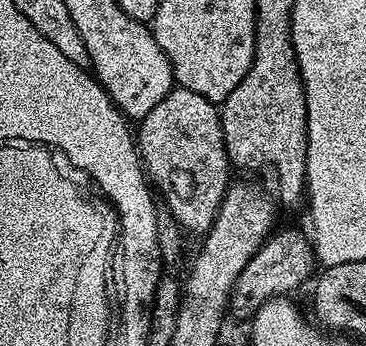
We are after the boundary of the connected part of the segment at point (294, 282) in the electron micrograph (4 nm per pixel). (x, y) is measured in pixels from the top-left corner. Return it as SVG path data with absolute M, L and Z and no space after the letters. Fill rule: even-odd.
M280 229L266 238L266 242L258 248L256 255L248 259L248 267L240 271L230 299L229 312L233 316L235 313L238 317L246 317L245 319L253 318L255 311L265 301L293 294L293 289L300 288L306 280L309 282L315 276L316 256L311 238L307 234L305 237L298 229Z

